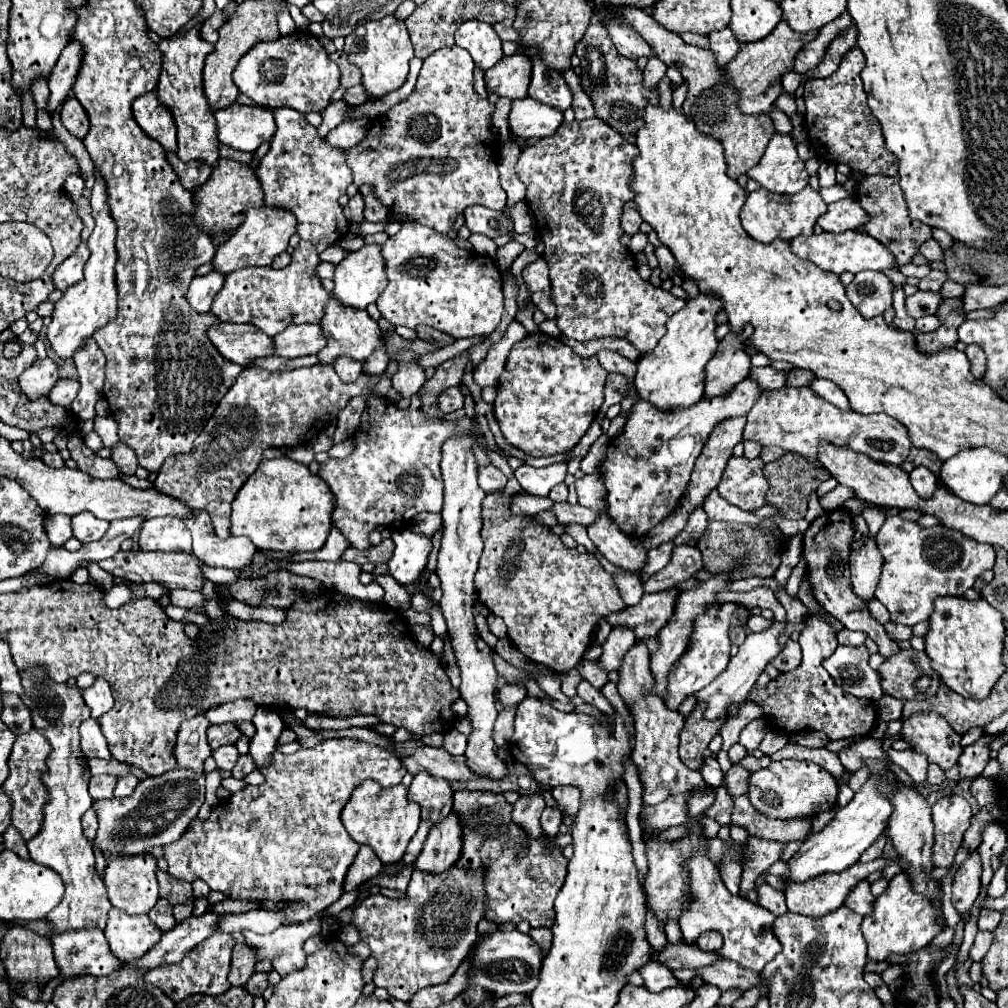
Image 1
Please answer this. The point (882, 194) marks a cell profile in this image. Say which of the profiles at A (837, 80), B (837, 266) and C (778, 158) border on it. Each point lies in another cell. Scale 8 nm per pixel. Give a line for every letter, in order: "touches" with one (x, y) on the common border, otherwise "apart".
A: touches (882, 174)
B: touches (883, 243)
C: apart

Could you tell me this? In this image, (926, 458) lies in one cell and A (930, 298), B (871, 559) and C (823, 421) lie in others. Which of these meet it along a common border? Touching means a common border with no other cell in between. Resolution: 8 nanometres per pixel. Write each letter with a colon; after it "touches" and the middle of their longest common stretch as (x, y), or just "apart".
A: apart
B: apart
C: touches (906, 456)

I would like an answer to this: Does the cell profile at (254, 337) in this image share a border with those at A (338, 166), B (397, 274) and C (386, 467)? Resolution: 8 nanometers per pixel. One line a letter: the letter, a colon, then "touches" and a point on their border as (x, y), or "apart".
A: touches (250, 324)
B: apart
C: apart

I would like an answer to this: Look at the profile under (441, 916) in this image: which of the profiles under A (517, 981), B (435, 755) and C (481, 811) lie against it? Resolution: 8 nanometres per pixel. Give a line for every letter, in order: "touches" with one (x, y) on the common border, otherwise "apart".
A: touches (470, 946)
B: apart
C: touches (482, 884)

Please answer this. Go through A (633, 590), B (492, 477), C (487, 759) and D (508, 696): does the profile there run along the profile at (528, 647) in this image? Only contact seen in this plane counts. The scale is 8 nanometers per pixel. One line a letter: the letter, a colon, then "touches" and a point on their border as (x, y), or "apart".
A: touches (619, 591)
B: touches (493, 492)
C: touches (482, 549)
D: apart

